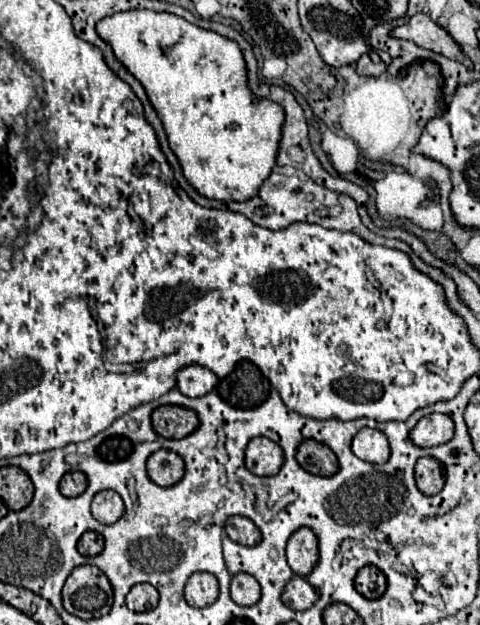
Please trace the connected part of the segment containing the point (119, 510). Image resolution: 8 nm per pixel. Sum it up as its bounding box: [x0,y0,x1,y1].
[92,490,124,524]

